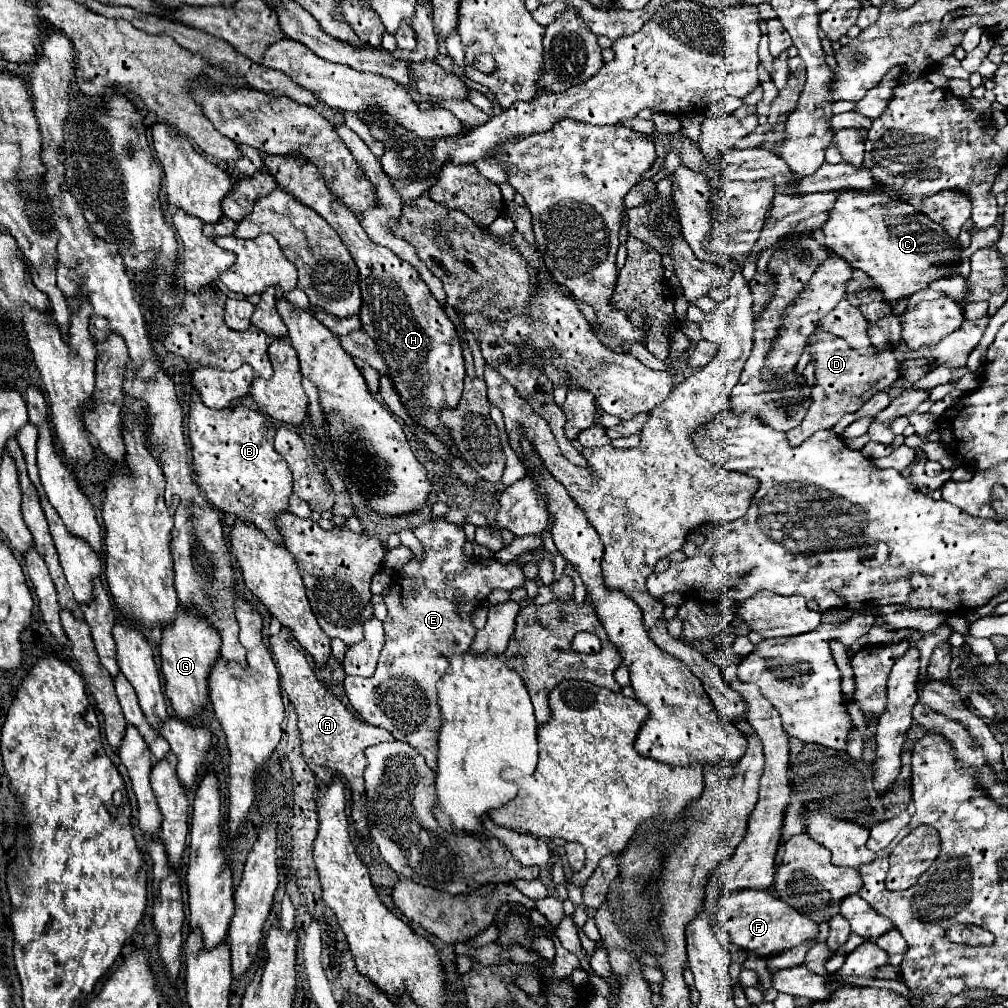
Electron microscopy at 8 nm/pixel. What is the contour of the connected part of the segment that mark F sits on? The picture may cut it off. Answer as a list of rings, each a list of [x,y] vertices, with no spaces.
[[[769,892],[723,894],[717,899],[716,911],[716,920],[727,928],[734,946],[731,950],[727,950],[729,955],[730,951],[740,949],[767,958],[775,952],[791,950],[795,946],[801,946],[807,940],[815,940],[819,932],[813,920],[799,914],[795,908],[791,908],[789,904],[785,904],[783,900],[775,898]]]

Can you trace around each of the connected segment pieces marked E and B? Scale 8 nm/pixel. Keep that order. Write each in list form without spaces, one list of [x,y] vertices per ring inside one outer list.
[[[443,518],[431,520],[419,528],[413,530],[415,536],[421,540],[425,558],[421,562],[409,560],[395,576],[395,582],[389,586],[389,590],[383,594],[387,604],[387,620],[383,622],[385,628],[385,646],[379,656],[377,670],[371,678],[357,678],[357,676],[345,676],[345,692],[351,702],[351,706],[363,716],[365,722],[385,728],[393,734],[395,740],[407,742],[413,746],[429,764],[429,768],[437,766],[437,728],[441,726],[441,712],[437,704],[437,682],[445,674],[449,666],[449,658],[453,654],[465,654],[473,642],[475,628],[471,624],[471,612],[477,604],[481,604],[493,588],[513,590],[513,588],[525,588],[525,576],[519,562],[511,564],[499,564],[497,560],[489,562],[489,566],[483,566],[477,560],[471,560],[463,554],[465,544],[465,532],[463,526],[451,524]]]
[[[193,392],[189,438],[197,484],[205,492],[207,500],[223,514],[253,524],[273,544],[285,544],[275,522],[277,516],[289,508],[289,496],[293,494],[291,472],[283,456],[273,448],[275,428],[271,420],[247,406],[211,410],[201,404],[199,392]]]

